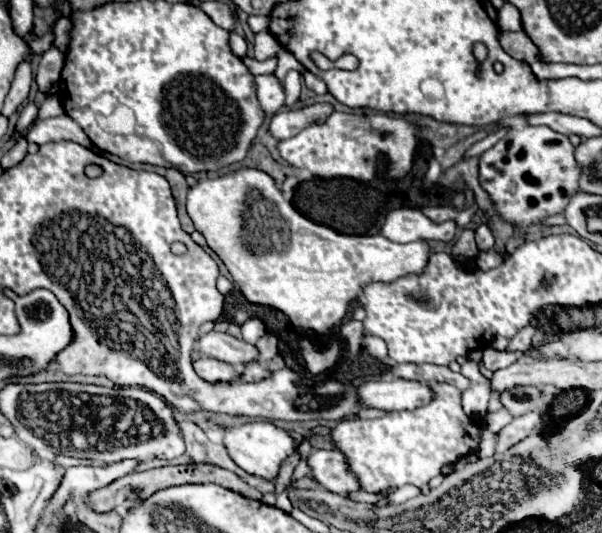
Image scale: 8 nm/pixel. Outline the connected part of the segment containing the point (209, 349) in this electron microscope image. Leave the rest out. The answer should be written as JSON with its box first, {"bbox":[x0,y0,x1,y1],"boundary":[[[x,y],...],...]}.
{"bbox":[196,331,258,367],"boundary":[[[210,331],[208,335],[202,335],[196,343],[196,349],[214,359],[222,359],[234,367],[244,367],[252,361],[258,361],[258,349],[256,345],[250,345],[246,341],[240,341],[232,335]]]}

